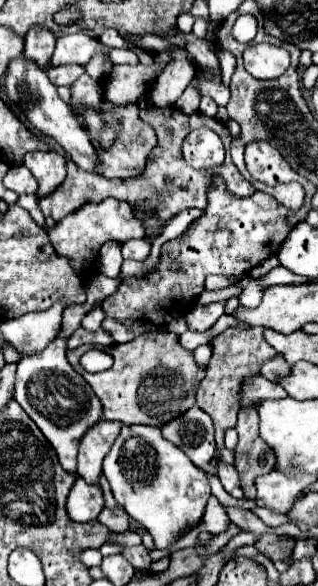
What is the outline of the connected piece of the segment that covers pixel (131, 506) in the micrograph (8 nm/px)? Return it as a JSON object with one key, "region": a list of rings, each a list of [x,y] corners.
{"region":[[[124,426],[112,444],[110,452],[104,458],[102,472],[110,482],[112,494],[116,502],[134,518],[140,522],[154,538],[156,548],[162,552],[170,552],[172,544],[178,540],[178,536],[188,528],[202,520],[206,500],[210,498],[210,482],[208,476],[192,464],[192,460],[174,444],[170,444],[166,438],[162,438],[162,432],[152,426]]]}

